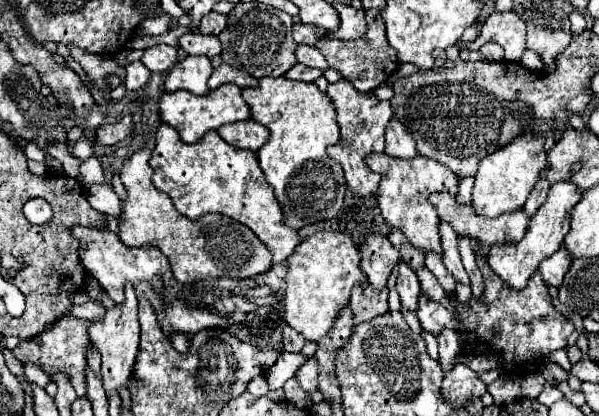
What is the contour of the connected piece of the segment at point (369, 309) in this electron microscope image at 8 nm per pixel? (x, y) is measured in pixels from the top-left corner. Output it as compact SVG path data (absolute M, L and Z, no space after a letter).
M354 287L350 309L354 315L354 325L372 321L384 313L388 313L388 291L372 291L370 287L360 289Z

